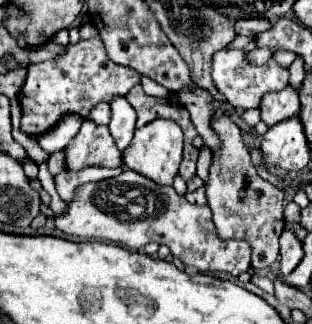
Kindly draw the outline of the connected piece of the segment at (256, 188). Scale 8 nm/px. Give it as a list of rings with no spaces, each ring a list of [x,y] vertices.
[[[229,115],[211,123],[221,139],[221,149],[213,153],[213,165],[207,183],[207,201],[213,211],[213,223],[221,239],[241,239],[251,245],[251,265],[255,269],[271,267],[279,259],[279,237],[285,229],[283,191],[261,179],[251,163],[247,145],[241,139],[241,129]]]

